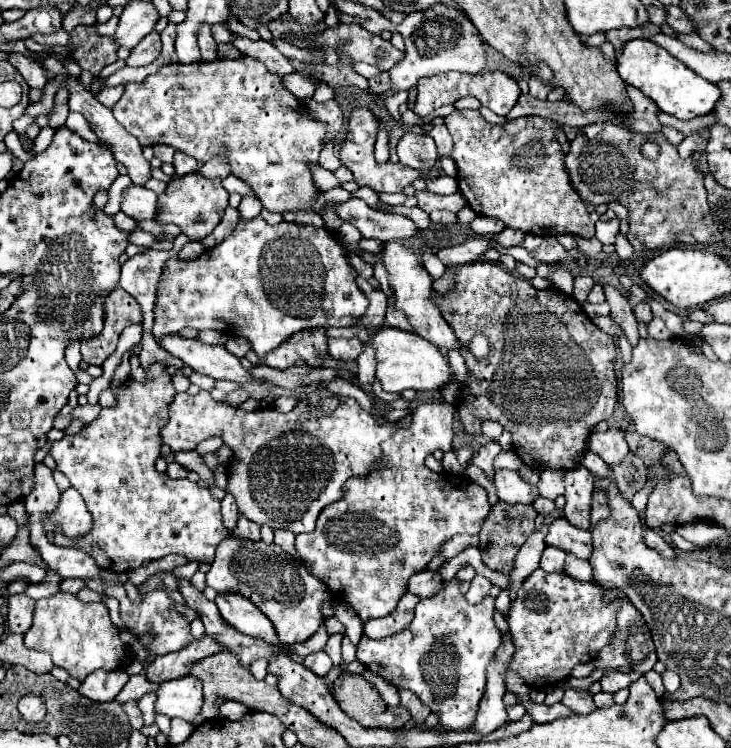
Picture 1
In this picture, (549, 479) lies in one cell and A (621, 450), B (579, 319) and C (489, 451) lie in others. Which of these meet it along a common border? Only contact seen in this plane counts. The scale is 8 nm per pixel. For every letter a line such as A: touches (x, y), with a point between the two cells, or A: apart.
A: apart
B: touches (552, 469)
C: apart

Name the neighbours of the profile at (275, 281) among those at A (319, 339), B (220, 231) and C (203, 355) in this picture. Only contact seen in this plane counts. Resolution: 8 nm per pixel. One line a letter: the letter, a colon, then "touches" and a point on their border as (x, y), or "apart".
A: touches (288, 337)
B: touches (225, 236)
C: touches (168, 335)

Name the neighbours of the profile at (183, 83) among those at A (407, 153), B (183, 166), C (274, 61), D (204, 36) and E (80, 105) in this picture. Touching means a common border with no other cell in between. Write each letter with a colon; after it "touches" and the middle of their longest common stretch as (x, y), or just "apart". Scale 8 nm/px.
A: apart
B: touches (189, 155)
C: touches (263, 63)
D: touches (209, 61)
E: touches (125, 129)

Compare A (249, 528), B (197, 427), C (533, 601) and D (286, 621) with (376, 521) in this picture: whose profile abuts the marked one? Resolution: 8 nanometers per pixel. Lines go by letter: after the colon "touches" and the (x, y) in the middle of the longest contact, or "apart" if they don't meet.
A: apart
B: touches (385, 440)
C: apart
D: touches (317, 577)

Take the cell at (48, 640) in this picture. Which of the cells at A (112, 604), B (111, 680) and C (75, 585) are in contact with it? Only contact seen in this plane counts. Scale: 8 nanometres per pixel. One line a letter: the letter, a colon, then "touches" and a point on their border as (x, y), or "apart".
A: touches (109, 616)
B: touches (100, 669)
C: touches (67, 592)

